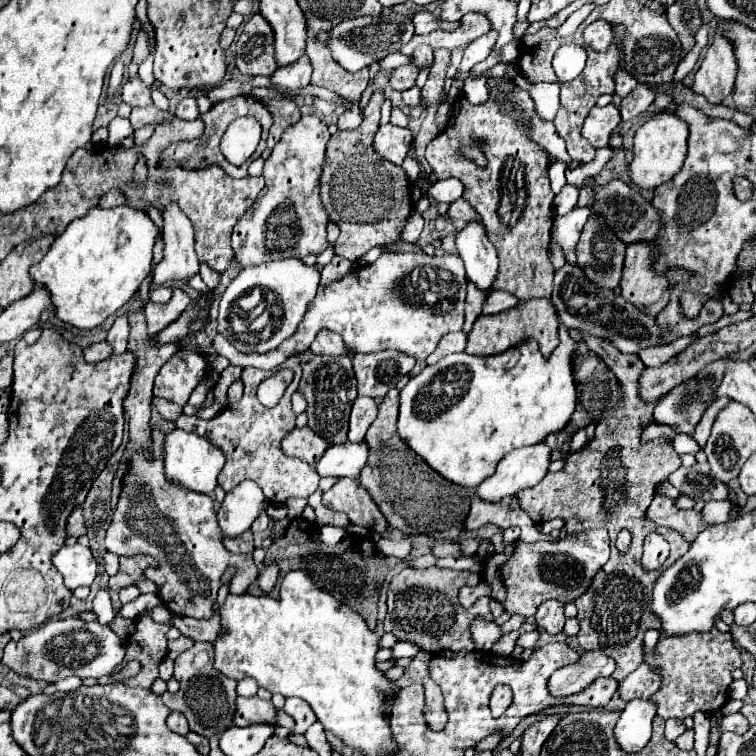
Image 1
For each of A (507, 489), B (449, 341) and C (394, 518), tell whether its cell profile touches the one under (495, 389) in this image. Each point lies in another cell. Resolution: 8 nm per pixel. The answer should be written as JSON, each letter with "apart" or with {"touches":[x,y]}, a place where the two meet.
{"A":{"touches":[502,458]},"B":{"touches":[444,357]},"C":{"touches":[442,474]}}

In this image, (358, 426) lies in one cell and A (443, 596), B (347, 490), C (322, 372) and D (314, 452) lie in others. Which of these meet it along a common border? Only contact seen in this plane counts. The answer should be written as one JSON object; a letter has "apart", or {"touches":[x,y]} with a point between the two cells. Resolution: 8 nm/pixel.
{"A":"apart","B":"apart","C":{"touches":[349,417]},"D":"apart"}

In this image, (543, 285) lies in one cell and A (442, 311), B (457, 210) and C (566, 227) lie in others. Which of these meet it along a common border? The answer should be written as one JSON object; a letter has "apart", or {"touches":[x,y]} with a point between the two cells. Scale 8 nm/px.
{"A":"apart","B":{"touches":[472,207]},"C":{"touches":[552,227]}}

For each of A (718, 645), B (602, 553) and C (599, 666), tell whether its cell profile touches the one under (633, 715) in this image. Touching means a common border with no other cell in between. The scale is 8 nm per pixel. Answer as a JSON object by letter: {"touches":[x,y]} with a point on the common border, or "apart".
{"A":{"touches":[656,704]},"B":"apart","C":"apart"}

